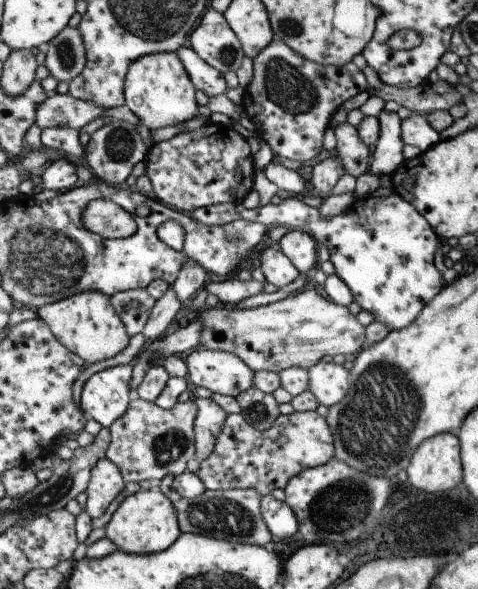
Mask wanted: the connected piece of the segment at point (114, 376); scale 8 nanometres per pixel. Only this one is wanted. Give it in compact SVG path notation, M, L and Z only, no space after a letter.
M125 364L93 374L81 392L82 408L89 419L111 427L129 409L132 400L134 367Z

